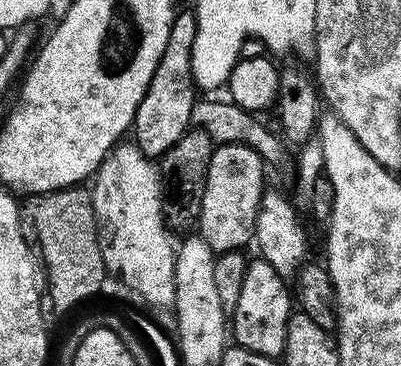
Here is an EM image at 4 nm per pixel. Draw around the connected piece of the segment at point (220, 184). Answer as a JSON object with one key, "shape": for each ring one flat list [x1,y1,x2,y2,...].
{"shape":[[217,144,213,147,198,221,198,234,213,252,244,250,247,244,253,243,260,199,266,191,264,170,266,163,255,148,242,144]]}

